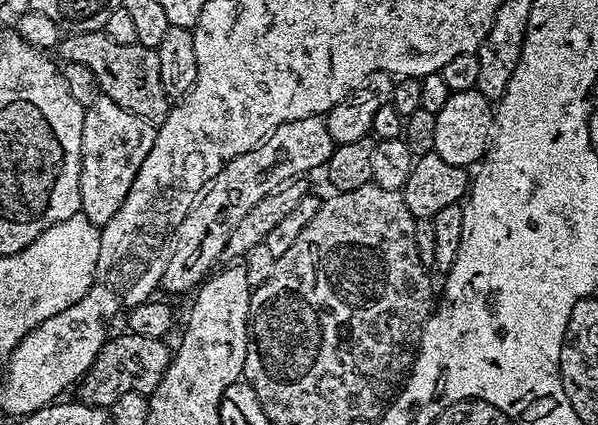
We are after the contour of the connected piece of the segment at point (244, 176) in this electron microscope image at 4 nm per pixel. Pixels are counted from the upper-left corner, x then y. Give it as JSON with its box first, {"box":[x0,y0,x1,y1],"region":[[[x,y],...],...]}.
{"box":[162,114,334,294],"region":[[[311,114],[302,120],[290,120],[282,124],[265,138],[259,146],[255,146],[250,152],[242,152],[238,157],[231,158],[225,166],[220,169],[218,176],[213,182],[209,182],[204,193],[200,195],[200,201],[196,207],[182,220],[182,224],[177,228],[176,233],[170,243],[172,251],[170,260],[166,264],[166,272],[162,283],[163,289],[168,289],[172,294],[184,294],[195,291],[205,278],[209,277],[210,271],[217,265],[216,261],[221,261],[226,244],[230,240],[230,232],[234,232],[234,224],[258,204],[270,192],[274,192],[279,186],[285,186],[287,182],[303,179],[304,174],[311,170],[327,167],[330,156],[334,149],[331,138],[331,128],[323,117]]]}

